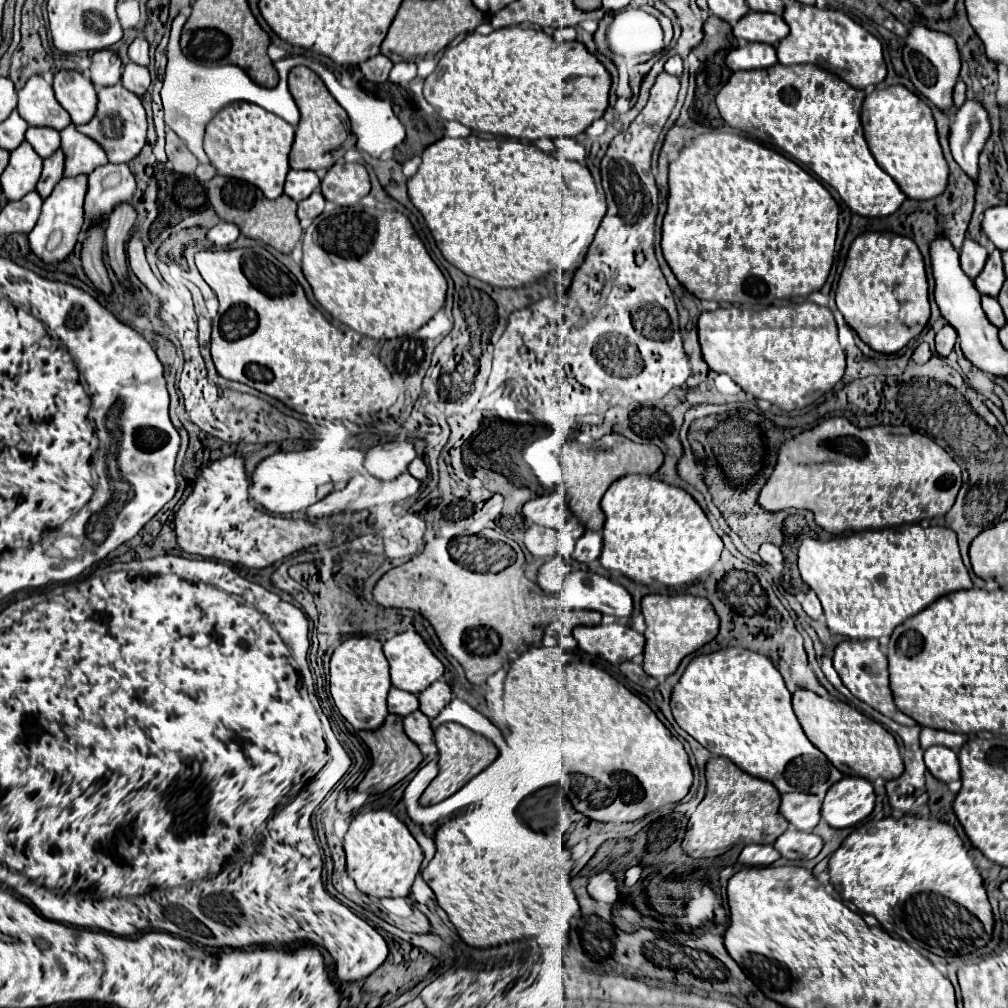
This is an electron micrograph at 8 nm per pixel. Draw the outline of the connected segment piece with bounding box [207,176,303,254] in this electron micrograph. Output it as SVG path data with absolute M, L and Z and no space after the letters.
M215 176L213 180L209 180L207 194L209 194L209 202L215 208L217 216L225 222L235 222L243 236L263 240L265 244L273 246L275 250L279 250L283 254L291 254L291 250L295 248L295 244L301 238L303 230L301 230L301 224L295 214L297 204L285 194L277 200L267 200L259 188L255 188L247 182L241 182L241 180L225 178L225 176Z

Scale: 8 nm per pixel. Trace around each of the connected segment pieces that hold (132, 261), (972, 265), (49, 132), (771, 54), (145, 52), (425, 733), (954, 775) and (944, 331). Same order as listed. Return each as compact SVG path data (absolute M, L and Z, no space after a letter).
M137 228L131 230L129 242L127 242L127 264L129 264L131 272L139 278L139 282L147 286L149 292L153 292L153 294L159 294L159 292L161 292L161 284L159 284L159 280L153 276L153 272L151 272L147 260L145 260L143 242L141 242L141 238L139 238L139 230L137 230Z
M965 240L959 254L961 254L961 268L963 268L963 272L965 272L971 280L975 280L975 276L977 276L977 274L983 270L983 266L985 266L987 250L985 250L981 244L973 242L973 240Z
M31 126L27 130L27 142L35 148L35 152L41 158L51 156L61 146L59 132L53 132L53 128L33 128Z
M747 42L727 56L727 66L731 70L755 70L755 68L771 68L777 62L775 46L761 42Z
M137 36L129 46L129 58L141 66L149 64L149 42L145 36Z
M415 710L413 714L403 718L403 726L405 726L405 734L415 742L415 744L431 744L433 742L433 728L429 718L421 712Z
M931 746L925 750L925 764L929 772L941 782L959 780L959 758L945 746Z
M945 324L945 326L937 332L937 336L935 336L935 350L937 350L937 354L943 356L943 358L949 356L951 350L953 350L953 346L955 346L955 340L957 340L957 334L955 334L953 326Z

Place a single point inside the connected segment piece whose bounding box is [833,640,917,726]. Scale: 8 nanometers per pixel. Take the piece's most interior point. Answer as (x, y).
(862, 666)

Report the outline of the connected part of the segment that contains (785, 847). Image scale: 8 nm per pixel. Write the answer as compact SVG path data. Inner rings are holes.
M791 828L777 838L775 848L787 860L809 860L821 852L823 840L813 832L801 832Z

